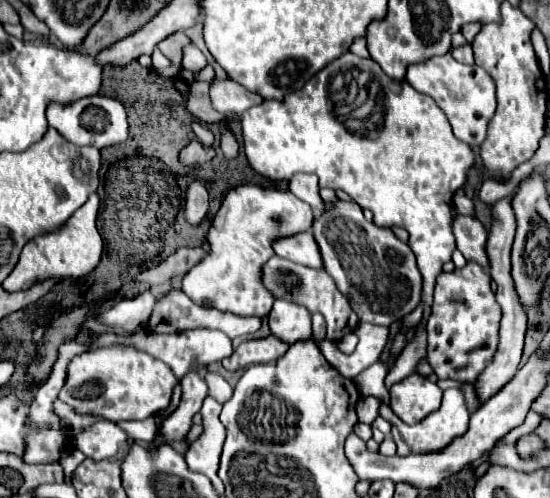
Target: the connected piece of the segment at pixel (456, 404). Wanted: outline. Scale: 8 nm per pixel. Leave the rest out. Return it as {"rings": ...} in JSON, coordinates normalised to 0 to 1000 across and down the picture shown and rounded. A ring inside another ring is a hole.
{"rings":[[[820,779],[820,783],[809,783],[805,787],[805,811],[802,819],[776,835],[773,843],[765,843],[762,851],[755,855],[740,855],[736,847],[729,847],[720,831],[711,827],[711,819],[695,805],[693,809],[693,835],[709,847],[711,871],[715,871],[715,884],[722,892],[722,916],[744,916],[745,912],[787,912],[787,908],[798,908],[805,904],[809,896],[816,896],[827,880],[842,876],[849,867],[849,851],[853,851],[853,827],[845,819],[845,807],[842,807],[842,795],[838,795],[838,783],[831,779]]]}

